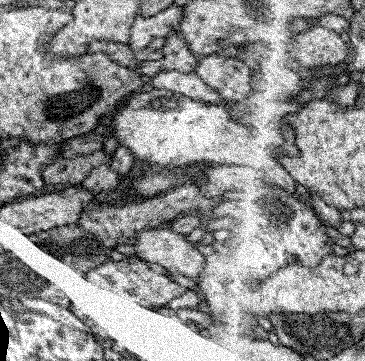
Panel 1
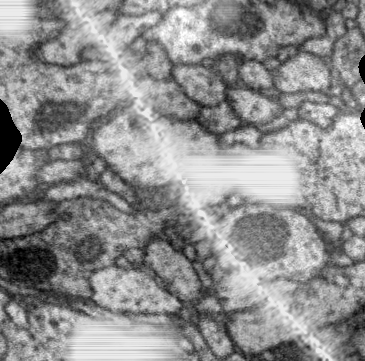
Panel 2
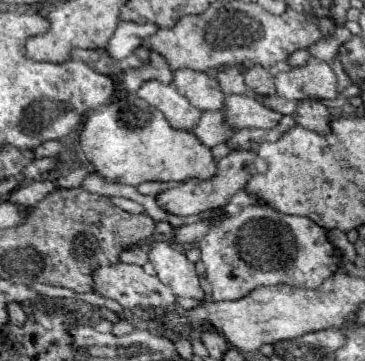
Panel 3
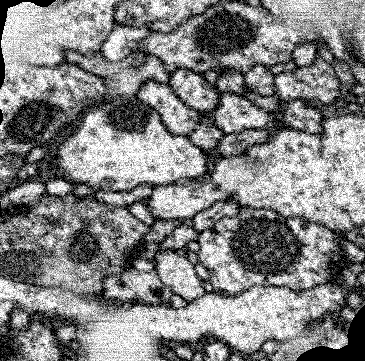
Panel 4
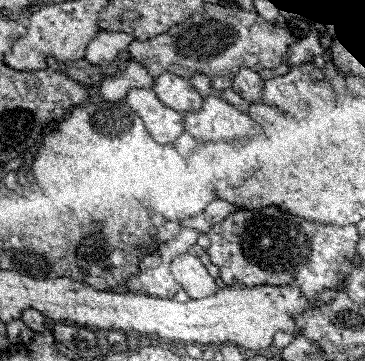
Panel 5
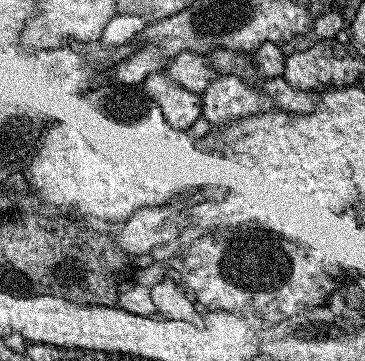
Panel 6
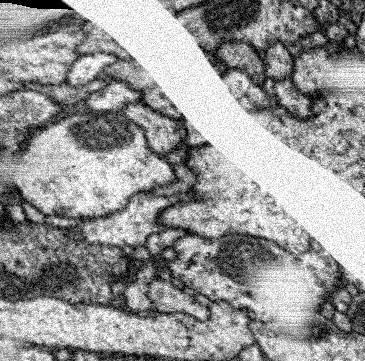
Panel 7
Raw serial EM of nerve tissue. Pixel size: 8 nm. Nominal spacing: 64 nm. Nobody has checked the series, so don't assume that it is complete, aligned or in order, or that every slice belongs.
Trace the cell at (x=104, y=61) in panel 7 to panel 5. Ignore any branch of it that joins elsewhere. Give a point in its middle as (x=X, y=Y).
(x=103, y=50)

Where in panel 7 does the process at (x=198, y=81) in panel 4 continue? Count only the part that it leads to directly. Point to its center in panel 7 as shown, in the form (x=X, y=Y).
(x=160, y=99)

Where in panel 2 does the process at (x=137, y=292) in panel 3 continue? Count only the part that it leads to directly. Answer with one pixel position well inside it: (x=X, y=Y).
(x=128, y=290)

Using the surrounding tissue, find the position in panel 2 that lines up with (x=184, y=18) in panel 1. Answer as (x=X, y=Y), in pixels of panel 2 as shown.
(x=167, y=20)

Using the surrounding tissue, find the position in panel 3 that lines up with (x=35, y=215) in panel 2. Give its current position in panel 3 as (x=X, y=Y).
(x=30, y=209)

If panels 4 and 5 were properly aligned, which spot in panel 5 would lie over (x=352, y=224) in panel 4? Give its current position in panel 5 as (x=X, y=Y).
(x=363, y=221)

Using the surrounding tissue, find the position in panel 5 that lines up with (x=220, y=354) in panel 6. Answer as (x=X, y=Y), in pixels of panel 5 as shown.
(x=243, y=329)

